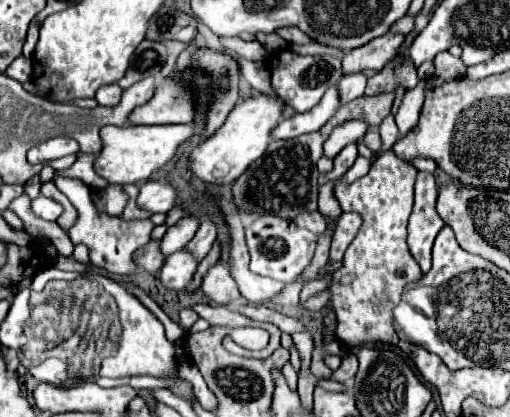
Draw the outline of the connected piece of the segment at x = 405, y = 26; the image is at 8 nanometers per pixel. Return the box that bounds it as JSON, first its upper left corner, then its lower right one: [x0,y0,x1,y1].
[390,16,414,34]

